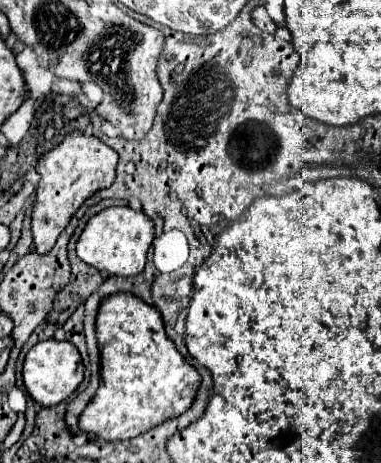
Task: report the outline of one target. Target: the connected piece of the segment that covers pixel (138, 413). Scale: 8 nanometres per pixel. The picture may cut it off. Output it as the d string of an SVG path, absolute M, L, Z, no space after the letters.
M111 295L105 303L101 303L101 311L97 315L97 341L101 351L101 385L79 417L81 431L103 441L133 439L165 423L167 419L179 417L191 407L201 385L201 377L167 337L161 313L155 307L141 303L135 295Z

